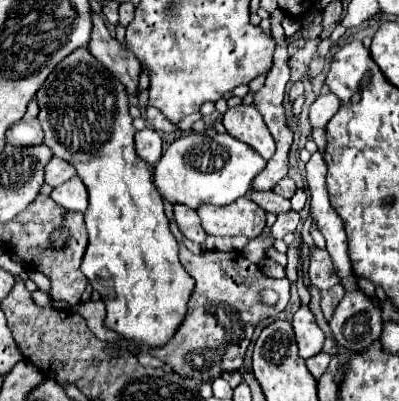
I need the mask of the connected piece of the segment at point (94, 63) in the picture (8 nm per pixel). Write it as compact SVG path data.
M78 48L54 68L36 96L44 144L54 156L76 168L90 194L90 206L84 212L90 242L82 260L82 272L106 304L106 326L114 328L128 342L164 346L186 314L186 302L192 294L194 280L178 260L178 242L168 228L162 196L158 196L158 188L154 188L154 170L144 160L138 160L134 148L136 130L128 114L128 94L124 84L112 78L88 48Z

